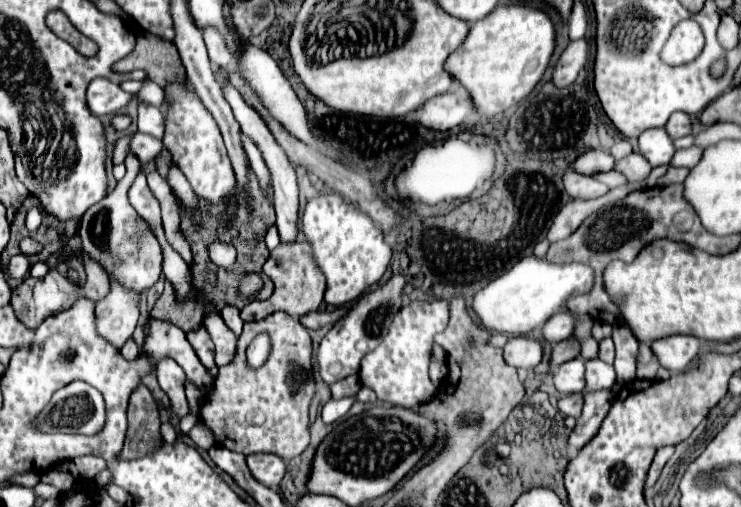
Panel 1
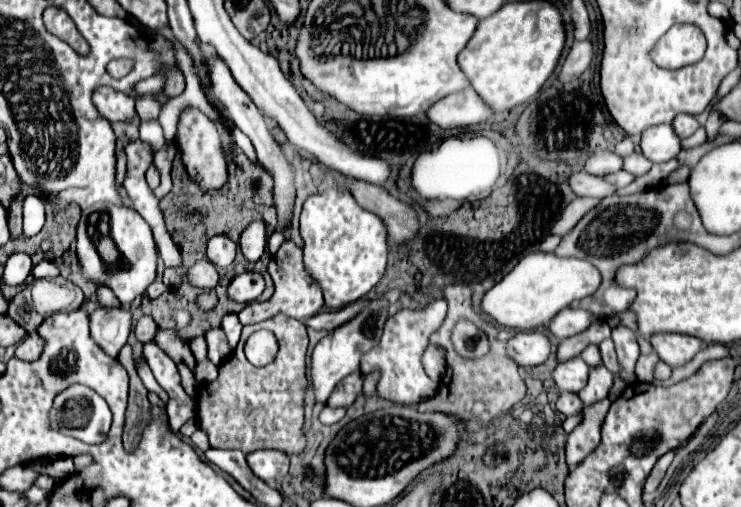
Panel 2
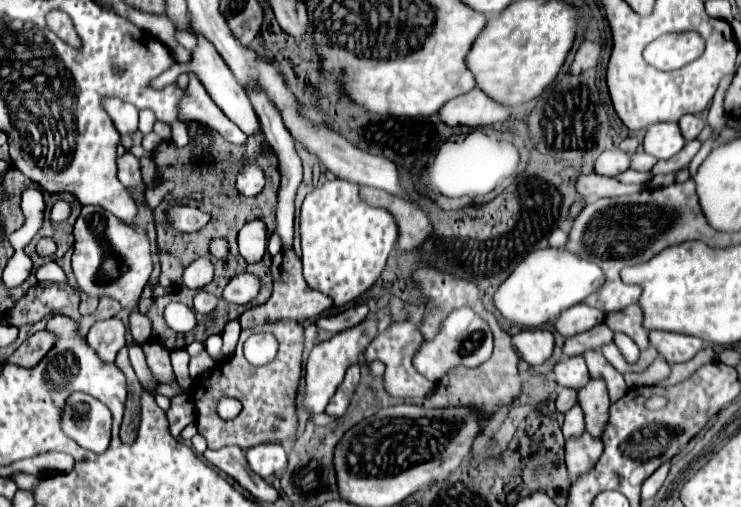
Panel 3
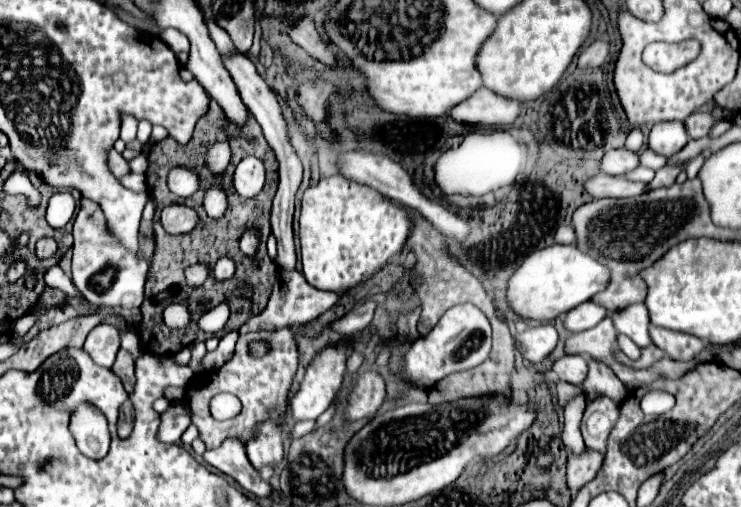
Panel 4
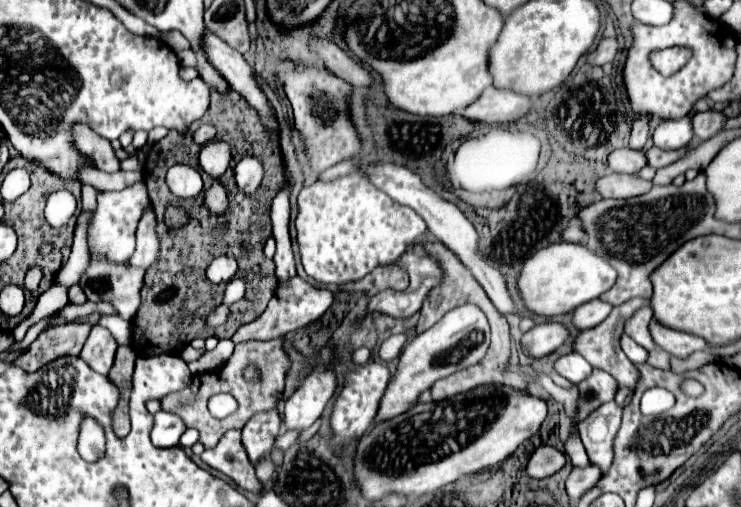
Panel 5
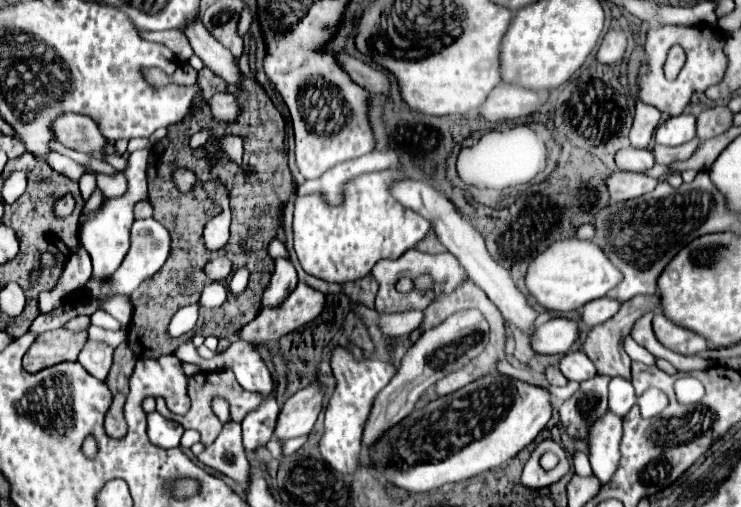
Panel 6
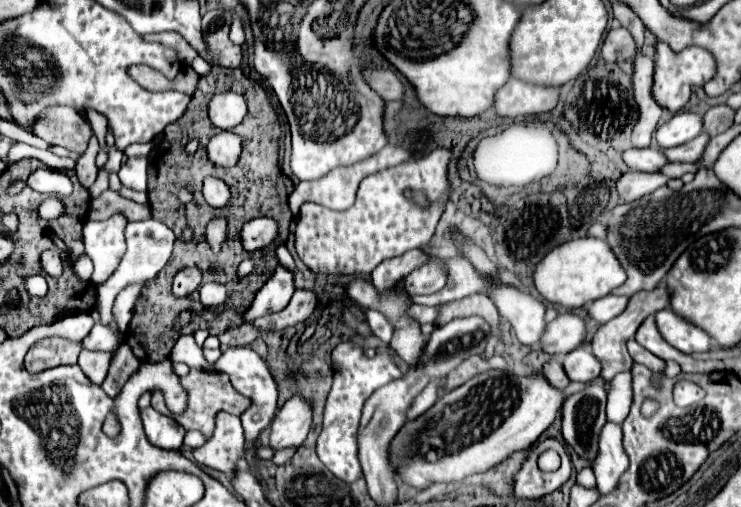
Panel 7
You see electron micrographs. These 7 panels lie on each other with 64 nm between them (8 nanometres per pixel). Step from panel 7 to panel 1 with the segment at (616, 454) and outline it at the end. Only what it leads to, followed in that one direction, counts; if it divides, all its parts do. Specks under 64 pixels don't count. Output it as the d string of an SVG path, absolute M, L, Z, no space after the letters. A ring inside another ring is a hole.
M600 358L586 360L586 390L600 390L610 388L616 382L616 372L610 364L602 362Z

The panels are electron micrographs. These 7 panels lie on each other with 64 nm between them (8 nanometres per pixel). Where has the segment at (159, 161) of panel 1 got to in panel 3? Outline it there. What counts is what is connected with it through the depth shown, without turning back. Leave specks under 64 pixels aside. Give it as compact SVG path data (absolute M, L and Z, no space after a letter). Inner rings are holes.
M162 182L160 186L156 186L156 188L148 188L146 190L146 200L148 200L148 206L150 208L156 208L162 200L164 200L164 196L168 194L168 190L172 190L172 182Z

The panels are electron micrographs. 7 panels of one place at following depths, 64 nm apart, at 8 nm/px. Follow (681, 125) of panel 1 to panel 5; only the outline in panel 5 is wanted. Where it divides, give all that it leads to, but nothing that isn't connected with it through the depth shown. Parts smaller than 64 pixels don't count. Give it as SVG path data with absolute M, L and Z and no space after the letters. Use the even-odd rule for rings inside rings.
M706 110L706 112L696 112L692 116L692 132L694 138L698 140L708 140L710 136L718 134L724 126L724 114L716 112L716 110Z

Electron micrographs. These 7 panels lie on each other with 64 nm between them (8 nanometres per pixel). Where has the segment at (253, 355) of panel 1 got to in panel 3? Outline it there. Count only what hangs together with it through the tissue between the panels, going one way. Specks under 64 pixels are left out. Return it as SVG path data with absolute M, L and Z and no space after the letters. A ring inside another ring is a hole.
M256 332L246 340L246 358L256 364L268 364L276 358L278 340L270 332Z

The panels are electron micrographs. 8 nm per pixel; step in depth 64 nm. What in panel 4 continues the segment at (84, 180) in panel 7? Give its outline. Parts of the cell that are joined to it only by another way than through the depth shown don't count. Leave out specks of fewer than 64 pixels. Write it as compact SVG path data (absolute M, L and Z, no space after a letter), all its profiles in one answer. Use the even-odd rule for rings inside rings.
M82 200L80 212L74 220L74 256L72 256L72 280L76 288L82 292L82 296L98 306L108 304L108 306L120 306L124 310L140 308L148 270L150 266L144 260L144 256L140 252L128 252L122 246L122 242L108 230L102 208L90 200ZM110 266L114 266L118 272L112 286L106 288L100 284L98 276Z

